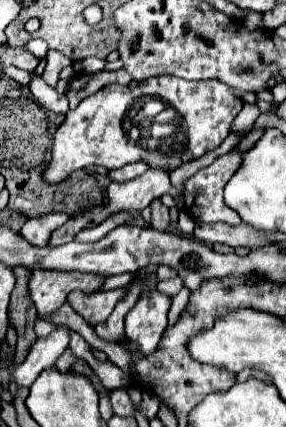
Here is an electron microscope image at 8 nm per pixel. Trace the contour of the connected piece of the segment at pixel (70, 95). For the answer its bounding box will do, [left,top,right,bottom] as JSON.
[67,70,131,108]

